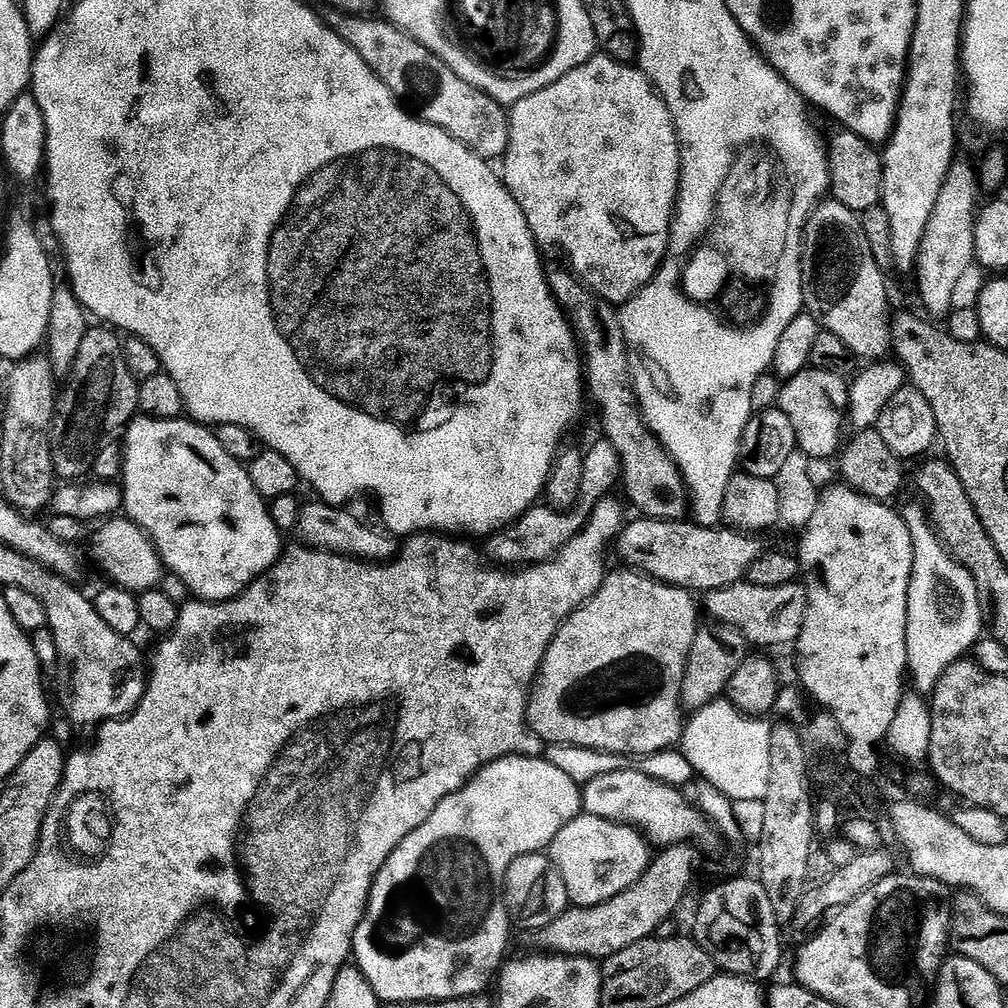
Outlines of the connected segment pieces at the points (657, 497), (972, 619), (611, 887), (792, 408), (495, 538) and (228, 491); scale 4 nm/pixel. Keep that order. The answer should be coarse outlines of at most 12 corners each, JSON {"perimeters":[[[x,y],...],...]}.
{"perimeters":[[[550,287],[641,517],[685,519],[676,463],[645,424],[617,309]],[[959,563],[930,565],[908,598],[908,672],[931,693],[977,647],[979,603]],[[582,814],[550,854],[580,908],[644,877],[649,841]],[[807,368],[776,406],[812,460],[843,447],[849,381]],[[538,504],[485,541],[491,565],[548,563],[592,519]],[[191,418],[123,429],[123,515],[204,602],[281,559],[247,467]]]}

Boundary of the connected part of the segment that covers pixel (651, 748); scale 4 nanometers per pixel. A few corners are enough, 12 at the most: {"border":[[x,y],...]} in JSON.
{"border":[[609,571],[561,624],[528,727],[679,745],[697,597]]}

